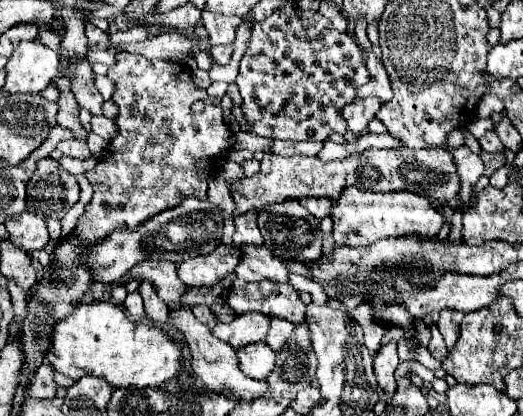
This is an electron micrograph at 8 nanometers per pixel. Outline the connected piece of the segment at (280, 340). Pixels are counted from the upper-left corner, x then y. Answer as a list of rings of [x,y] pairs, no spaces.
[[[271,317],[271,327],[265,335],[265,343],[273,349],[273,351],[279,351],[279,347],[283,347],[283,343],[287,341],[287,337],[291,335],[291,331],[295,329],[293,323],[287,323],[283,319],[275,319]]]

